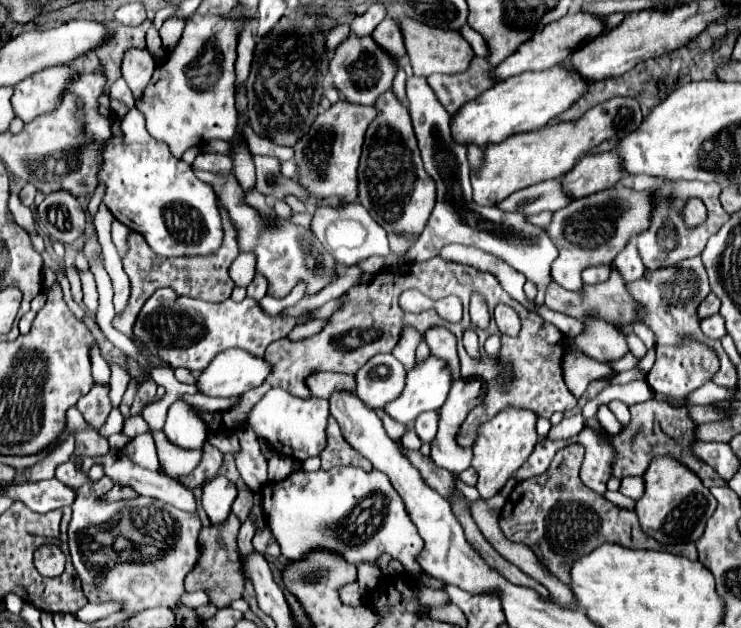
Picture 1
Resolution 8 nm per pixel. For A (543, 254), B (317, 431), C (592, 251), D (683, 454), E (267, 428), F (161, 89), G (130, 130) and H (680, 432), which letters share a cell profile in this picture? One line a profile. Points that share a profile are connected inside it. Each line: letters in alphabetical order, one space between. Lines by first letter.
A
B E
C
D H
F
G

